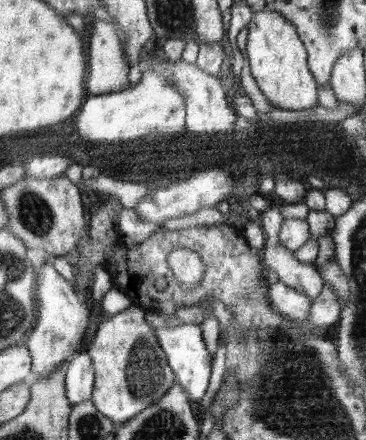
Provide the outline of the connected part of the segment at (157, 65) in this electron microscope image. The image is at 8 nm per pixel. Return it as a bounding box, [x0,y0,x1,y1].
[141,58,235,136]

